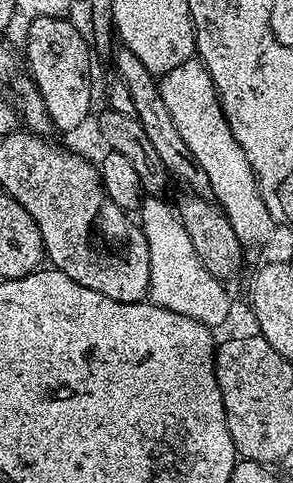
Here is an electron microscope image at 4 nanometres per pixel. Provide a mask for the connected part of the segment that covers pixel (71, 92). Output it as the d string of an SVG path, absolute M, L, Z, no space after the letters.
M42 17L29 23L29 35L25 46L25 65L29 70L37 91L41 91L41 99L45 99L45 111L49 111L52 126L58 129L79 129L87 121L91 113L91 81L87 76L91 73L92 46L88 38L67 17Z

